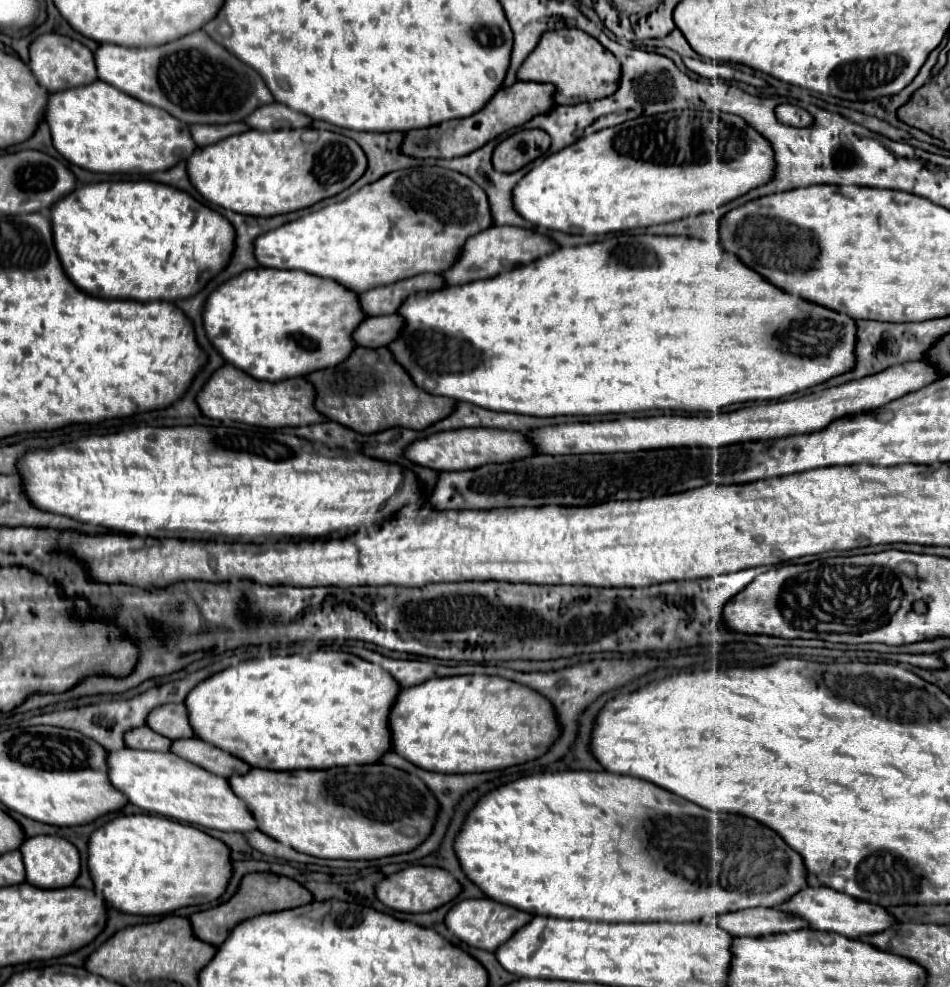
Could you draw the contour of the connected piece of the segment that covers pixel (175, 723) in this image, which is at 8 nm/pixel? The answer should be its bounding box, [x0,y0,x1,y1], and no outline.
[147,703,197,741]

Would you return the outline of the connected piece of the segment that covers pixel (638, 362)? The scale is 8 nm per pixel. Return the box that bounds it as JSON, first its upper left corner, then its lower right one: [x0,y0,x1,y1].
[389,233,855,417]

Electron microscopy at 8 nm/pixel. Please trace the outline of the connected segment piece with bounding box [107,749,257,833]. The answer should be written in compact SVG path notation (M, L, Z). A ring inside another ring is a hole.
M121 749L109 753L107 765L111 783L123 791L133 805L149 813L219 831L247 833L257 829L255 817L251 811L247 811L243 799L239 799L231 787L227 787L227 779L211 775L209 771L203 771L203 767L195 767L195 763L187 763L177 755Z

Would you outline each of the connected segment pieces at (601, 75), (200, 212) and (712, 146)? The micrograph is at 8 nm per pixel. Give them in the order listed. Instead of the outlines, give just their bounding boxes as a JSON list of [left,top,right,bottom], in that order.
[[519,29,621,105],[51,181,235,301],[513,109,775,235]]

